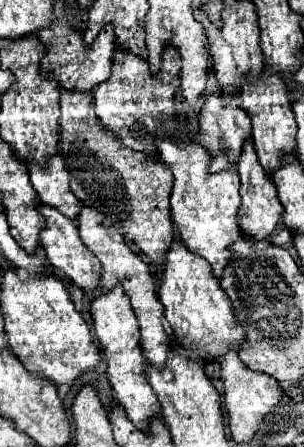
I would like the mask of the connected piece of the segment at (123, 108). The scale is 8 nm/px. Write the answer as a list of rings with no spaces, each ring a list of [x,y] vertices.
[[[116,45],[112,59],[112,77],[108,77],[108,81],[102,81],[94,89],[94,99],[96,115],[100,117],[100,121],[104,121],[104,127],[108,125],[108,129],[122,139],[126,147],[152,155],[158,153],[152,141],[154,135],[168,137],[174,133],[174,95],[180,87],[180,65],[182,61],[178,49],[166,45],[160,59],[160,73],[152,75],[146,57],[136,57],[122,45]]]

